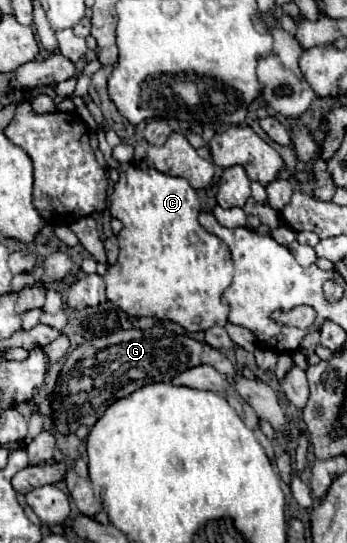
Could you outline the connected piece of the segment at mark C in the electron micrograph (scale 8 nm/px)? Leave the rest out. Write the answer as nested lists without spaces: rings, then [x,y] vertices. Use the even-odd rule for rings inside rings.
[[[122,163],[120,179],[116,181],[110,195],[110,213],[124,223],[122,231],[118,233],[118,261],[116,265],[108,267],[104,275],[106,297],[116,307],[128,315],[156,317],[180,323],[190,333],[206,331],[214,325],[226,325],[230,307],[222,303],[222,293],[232,283],[230,249],[216,235],[200,227],[200,201],[186,179],[164,175],[156,169],[140,169],[132,163]]]

